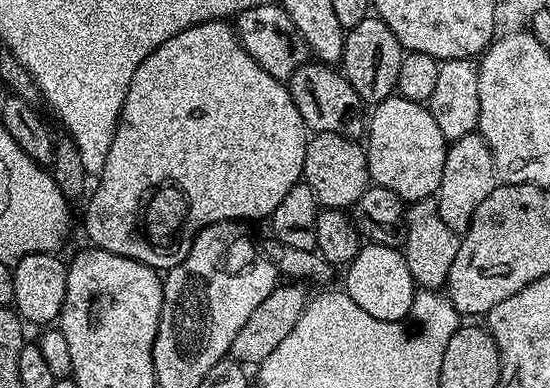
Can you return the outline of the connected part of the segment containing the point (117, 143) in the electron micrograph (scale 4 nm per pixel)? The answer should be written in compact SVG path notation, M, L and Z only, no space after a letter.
M227 20L204 21L186 31L178 31L178 35L166 39L166 43L150 51L150 55L142 59L138 71L134 71L134 79L130 79L130 87L120 108L120 120L116 122L106 163L95 178L96 190L93 191L92 198L91 193L87 198L89 201L88 210L84 213L84 229L92 240L89 242L95 248L129 257L157 271L173 269L175 265L182 263L182 259L186 259L198 234L211 224L218 224L220 221L247 223L246 221L256 221L259 217L271 218L278 203L282 203L286 191L301 184L304 176L303 160L306 158L306 144L309 138L302 115L298 115L298 107L294 107L294 99L288 94L287 84L262 71L262 67L254 63L252 56L240 45L235 28Z

